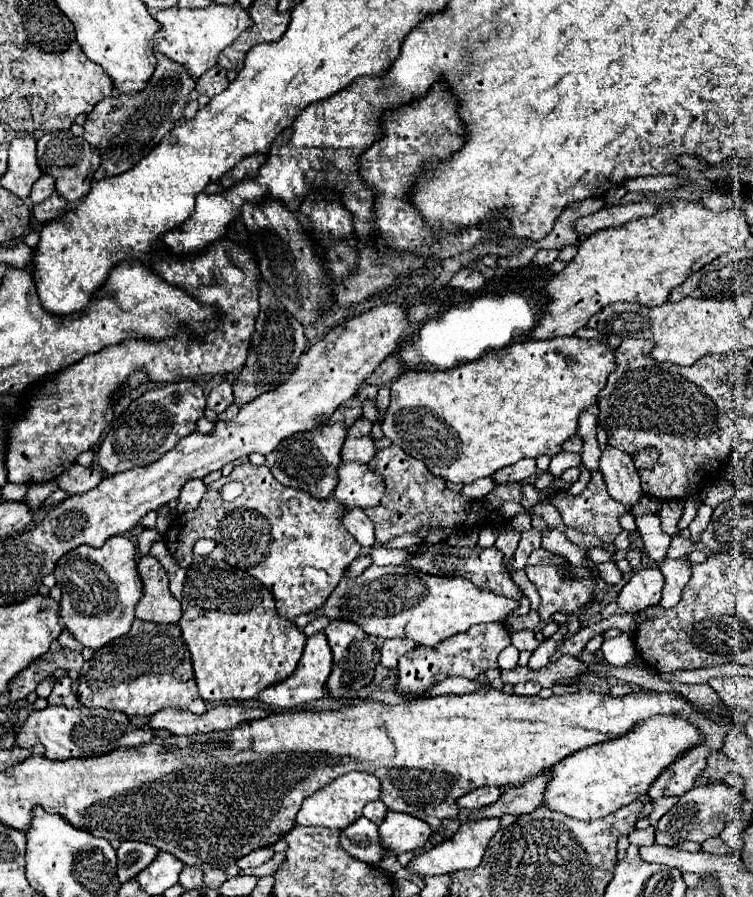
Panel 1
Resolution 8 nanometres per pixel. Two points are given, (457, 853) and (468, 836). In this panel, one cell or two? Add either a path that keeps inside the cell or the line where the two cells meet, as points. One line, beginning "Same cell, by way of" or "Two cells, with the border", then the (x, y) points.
Same cell, by way of (464, 845)

